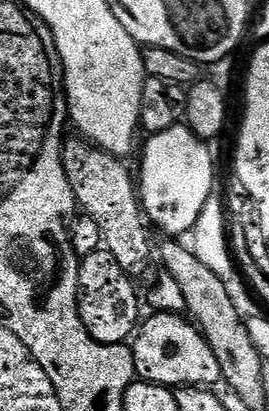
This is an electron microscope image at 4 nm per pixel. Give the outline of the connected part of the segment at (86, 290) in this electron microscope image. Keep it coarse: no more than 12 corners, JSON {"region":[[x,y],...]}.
{"region":[[107,251],[75,275],[77,313],[95,342],[139,324],[134,281]]}

